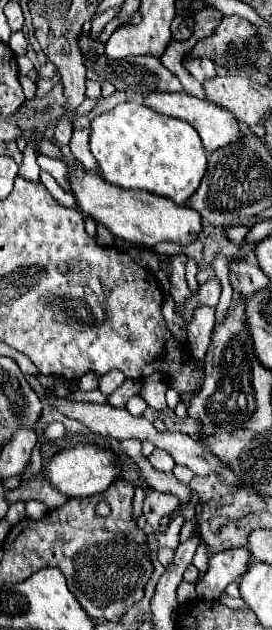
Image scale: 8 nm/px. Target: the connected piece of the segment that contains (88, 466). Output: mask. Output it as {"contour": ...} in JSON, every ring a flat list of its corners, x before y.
{"contour":[[80,444,76,448,64,448,60,450,50,462,44,464,44,478,62,492,66,498,84,498,84,496,94,496,98,492,104,492,112,482,118,480,118,470,116,470,116,458,112,452,100,450,94,444]]}

